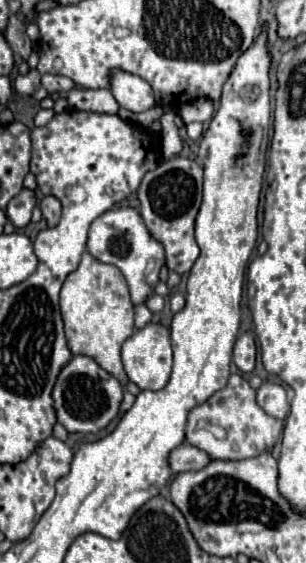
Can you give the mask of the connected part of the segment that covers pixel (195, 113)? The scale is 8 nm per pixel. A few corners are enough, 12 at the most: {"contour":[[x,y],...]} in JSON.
{"contour":[[197,98],[179,106],[185,124],[207,122],[213,116],[211,100]]}

